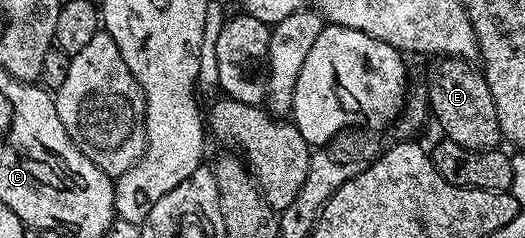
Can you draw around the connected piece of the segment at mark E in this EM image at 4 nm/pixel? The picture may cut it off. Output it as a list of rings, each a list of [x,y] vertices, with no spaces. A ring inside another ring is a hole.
[[[439,57],[433,62],[430,69],[430,78],[426,81],[425,94],[428,96],[428,109],[438,120],[442,128],[441,136],[445,140],[456,143],[465,149],[480,151],[481,149],[497,149],[503,144],[504,138],[500,131],[500,119],[496,115],[496,103],[492,99],[492,91],[488,87],[485,76],[473,69],[469,60],[461,57]]]

